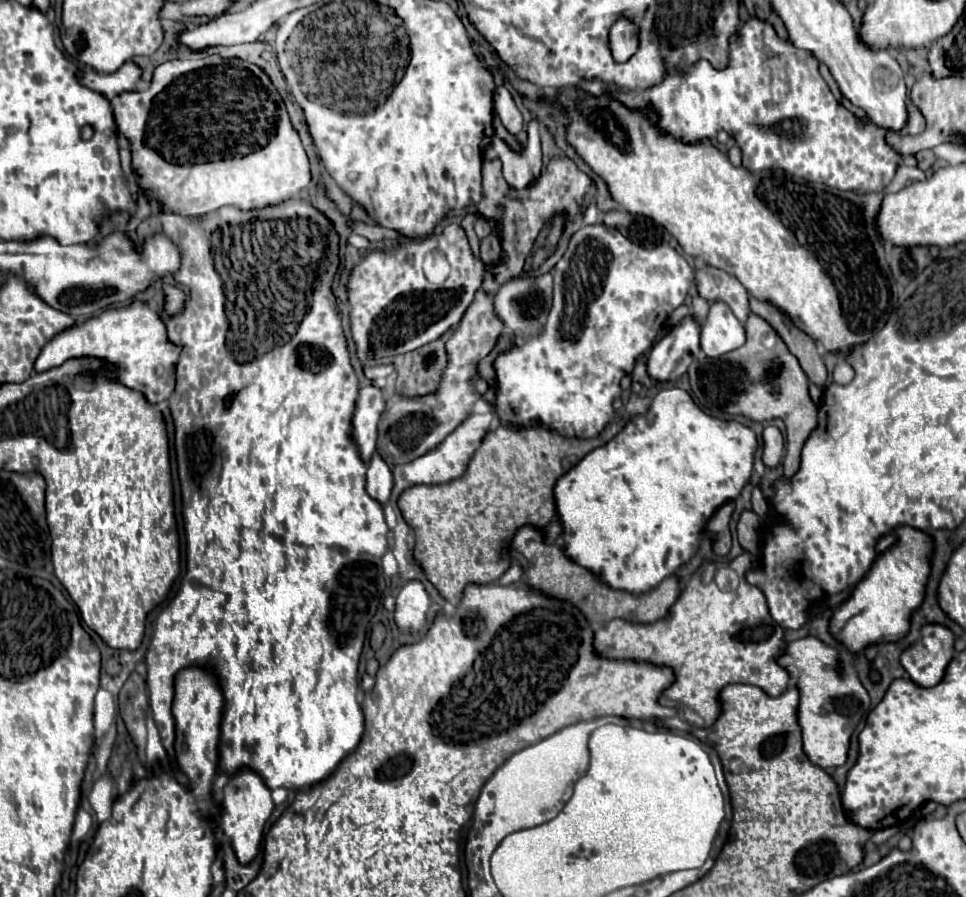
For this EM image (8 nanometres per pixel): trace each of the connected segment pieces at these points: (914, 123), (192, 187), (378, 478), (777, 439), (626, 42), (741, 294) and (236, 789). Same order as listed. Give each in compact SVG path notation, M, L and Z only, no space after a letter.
M910 104L910 130L902 130L902 134L920 134L924 130L926 122L922 118L922 114L918 114L918 110Z
M210 56L210 58L164 62L154 70L152 86L146 92L120 94L118 98L112 100L112 110L114 110L114 118L116 118L120 134L124 134L132 144L130 146L130 150L132 150L132 168L140 176L140 186L148 188L148 192L154 200L162 202L166 206L166 210L174 210L176 214L208 214L208 212L218 210L226 204L238 206L240 210L254 210L254 208L262 208L262 206L274 206L274 204L280 204L284 200L296 198L300 194L300 190L310 184L310 164L308 164L306 152L300 144L300 138L298 138L296 130L290 124L290 118L288 118L288 112L286 112L286 106L284 106L282 98L278 96L278 92L272 86L270 78L258 66L248 64L244 60L238 60L238 58L224 60L220 56Z
M374 454L368 464L366 490L376 502L386 506L390 492L392 492L392 472L390 472L388 464L382 462L382 458L378 458L378 454Z
M768 426L764 430L764 464L768 468L776 468L784 458L784 440L776 426Z
M620 16L609 31L609 47L615 62L624 63L638 50L638 26L632 24L626 16Z
M700 268L696 274L696 286L700 296L704 296L710 304L712 302L726 302L736 318L744 324L750 316L750 296L748 290L730 274L718 268Z
M242 770L242 774L230 776L228 784L224 786L224 798L220 802L218 824L222 832L230 838L234 856L242 866L248 866L258 856L262 830L272 810L274 810L274 802L270 798L270 788L262 782L262 778L258 778L258 774L254 774L252 770Z

